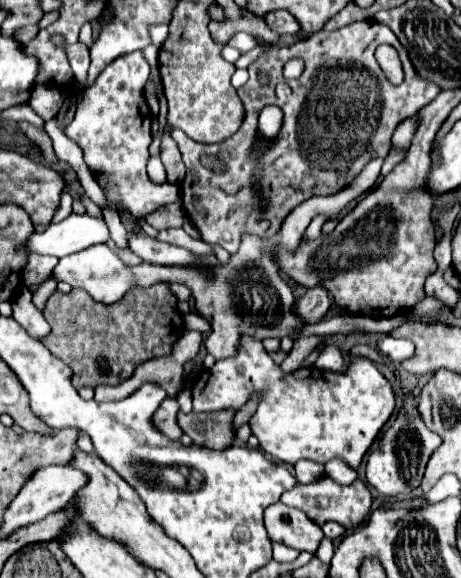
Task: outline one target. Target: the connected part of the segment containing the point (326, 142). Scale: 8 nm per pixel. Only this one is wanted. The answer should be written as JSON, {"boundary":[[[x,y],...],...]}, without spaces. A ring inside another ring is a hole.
{"boundary":[[[375,20],[353,22],[333,32],[321,30],[309,40],[285,48],[275,48],[261,40],[259,44],[265,52],[249,64],[249,80],[237,90],[245,106],[245,118],[237,134],[209,146],[191,140],[181,130],[173,130],[171,134],[187,168],[187,176],[181,184],[183,200],[187,200],[183,202],[187,216],[199,228],[203,242],[217,244],[229,254],[239,250],[243,234],[271,238],[281,230],[289,212],[303,200],[331,196],[349,186],[369,160],[379,156],[385,158],[389,154],[395,128],[403,120],[413,118],[439,94],[435,84],[427,84],[427,80],[415,76],[407,50],[399,44],[391,28]],[[379,44],[391,44],[397,48],[405,70],[401,86],[393,86],[377,64],[375,48]],[[293,56],[305,60],[305,72],[297,80],[285,80],[281,70]],[[259,72],[267,74],[267,84],[259,82]],[[279,82],[287,82],[291,88],[291,96],[285,102],[275,94]],[[269,104],[283,110],[283,126],[265,150],[253,152],[253,144],[259,138],[257,118],[261,108]],[[201,154],[219,154],[227,164],[227,172],[203,168],[199,162]]]}

